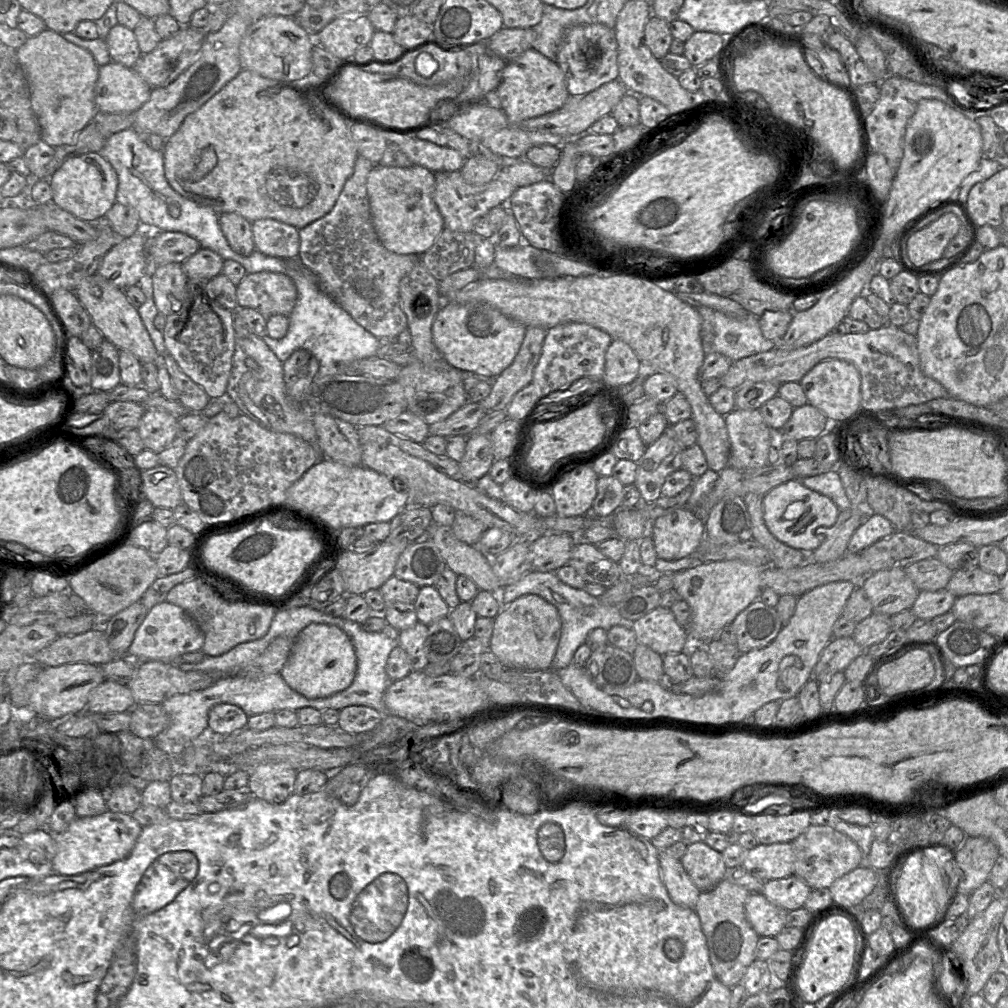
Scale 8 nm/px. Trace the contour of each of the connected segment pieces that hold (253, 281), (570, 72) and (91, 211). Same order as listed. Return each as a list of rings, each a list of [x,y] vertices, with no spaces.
[[[262,271],[246,274],[237,286],[239,308],[252,308],[267,320],[274,315],[289,317],[297,302],[297,296],[297,287],[294,281],[282,273]]]
[[[582,24],[565,30],[556,63],[565,75],[569,94],[580,95],[619,78],[617,57],[618,44],[614,29],[602,24]]]
[[[91,152],[67,159],[49,179],[52,202],[75,217],[91,222],[105,217],[116,202],[118,176],[100,153]]]

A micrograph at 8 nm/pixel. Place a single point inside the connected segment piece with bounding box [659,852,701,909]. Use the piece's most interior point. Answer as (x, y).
(682, 891)

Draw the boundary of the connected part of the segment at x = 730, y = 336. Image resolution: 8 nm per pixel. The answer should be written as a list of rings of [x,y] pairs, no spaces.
[[[709,307],[694,308],[697,309],[701,317],[700,336],[705,354],[717,352],[728,357],[731,361],[736,361],[771,350],[778,344],[778,341],[769,340],[763,336],[759,317],[754,314],[748,314],[744,319],[735,319]]]

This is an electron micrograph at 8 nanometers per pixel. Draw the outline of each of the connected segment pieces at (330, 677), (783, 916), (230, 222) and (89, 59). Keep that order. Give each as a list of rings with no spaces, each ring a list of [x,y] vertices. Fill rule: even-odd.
[[[311,623],[293,640],[291,654],[280,674],[294,691],[306,698],[318,699],[348,688],[356,670],[356,653],[348,635],[334,625]]]
[[[752,892],[745,903],[746,916],[761,936],[776,937],[787,925],[787,910],[770,902],[761,892]]]
[[[237,213],[219,214],[222,232],[231,249],[242,255],[249,256],[255,250],[252,223]]]
[[[48,28],[28,37],[16,52],[30,87],[32,109],[41,127],[41,141],[54,148],[73,143],[76,135],[100,112],[94,96],[100,66],[88,50]]]

